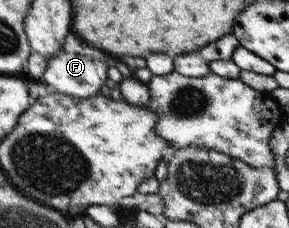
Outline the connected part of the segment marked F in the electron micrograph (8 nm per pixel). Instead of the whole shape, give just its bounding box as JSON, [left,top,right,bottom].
[41,34,110,100]

